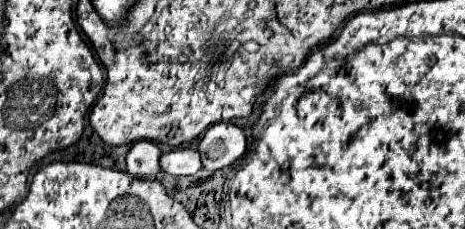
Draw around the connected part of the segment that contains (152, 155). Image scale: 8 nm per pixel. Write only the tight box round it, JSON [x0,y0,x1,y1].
[126,141,160,177]

